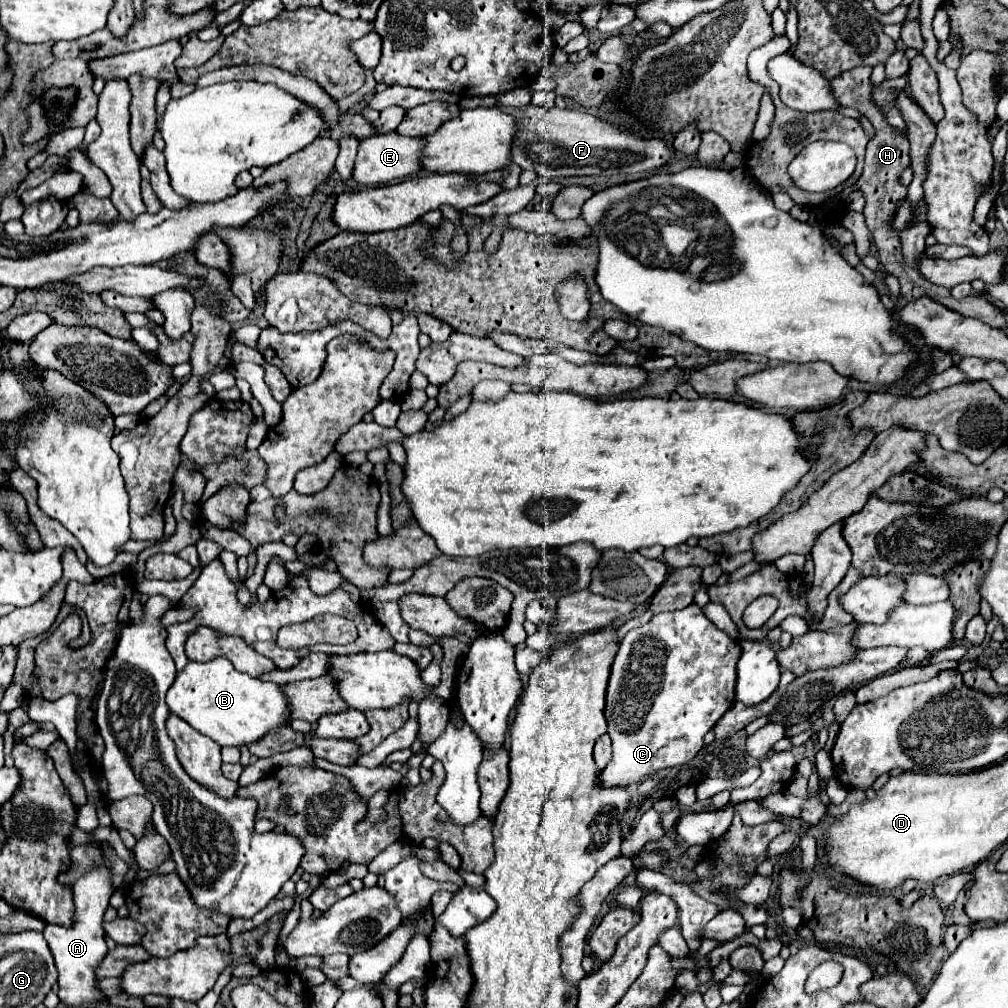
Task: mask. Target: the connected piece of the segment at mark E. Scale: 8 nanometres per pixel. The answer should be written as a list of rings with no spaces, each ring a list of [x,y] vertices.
[[[397,132],[365,138],[359,144],[355,166],[353,166],[353,176],[351,178],[357,184],[373,186],[373,184],[385,184],[385,182],[391,182],[395,178],[405,178],[409,174],[421,172],[421,162],[419,162],[421,150],[423,150],[423,140],[421,138],[401,136]]]

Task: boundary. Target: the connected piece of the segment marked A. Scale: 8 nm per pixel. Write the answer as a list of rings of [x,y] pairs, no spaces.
[[[95,864],[89,868],[77,882],[73,884],[75,892],[75,926],[63,928],[63,926],[45,926],[45,940],[53,952],[57,970],[59,970],[59,998],[61,1002],[69,1006],[79,1006],[91,1000],[101,1000],[101,992],[95,988],[95,966],[103,960],[103,954],[107,954],[105,934],[103,934],[103,914],[109,906],[109,898],[115,892],[115,886],[111,882],[111,870],[105,864]]]

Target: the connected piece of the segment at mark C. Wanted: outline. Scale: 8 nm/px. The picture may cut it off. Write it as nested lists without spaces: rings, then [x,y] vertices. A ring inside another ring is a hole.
[[[693,602],[687,608],[659,612],[645,626],[631,630],[619,644],[607,686],[605,718],[613,740],[613,760],[601,774],[603,786],[629,786],[659,770],[689,764],[703,748],[703,736],[735,702],[735,666],[741,646],[705,618]]]

